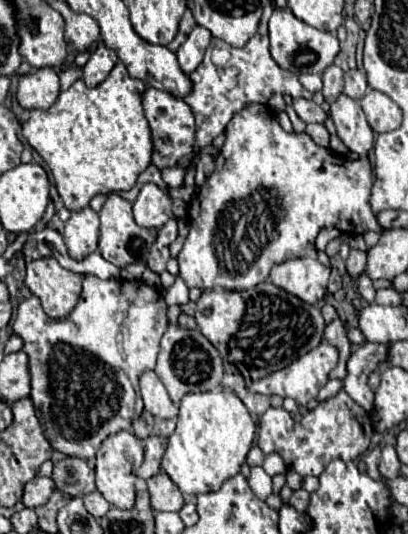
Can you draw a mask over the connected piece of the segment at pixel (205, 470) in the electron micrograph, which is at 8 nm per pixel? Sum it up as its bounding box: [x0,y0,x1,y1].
[161,390,255,494]

